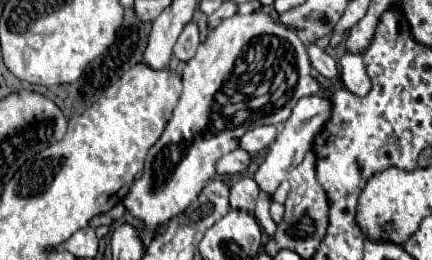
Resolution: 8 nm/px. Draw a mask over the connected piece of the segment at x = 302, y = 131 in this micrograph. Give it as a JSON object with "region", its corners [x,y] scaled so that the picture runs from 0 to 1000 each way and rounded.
{"region":[[[706,369],[688,392],[688,408],[678,415],[678,438],[660,462],[660,485],[655,500],[641,515],[641,538],[627,554],[609,631],[595,646],[586,692],[595,700],[600,731],[613,738],[623,762],[632,754],[632,738],[646,723],[646,708],[664,685],[664,662],[674,654],[678,638],[678,608],[683,608],[683,585],[688,585],[688,562],[697,562],[697,627],[706,604],[706,592],[715,577],[718,546],[725,546],[729,527],[748,500],[752,469],[762,462],[766,446],[766,392],[762,377],[748,377],[748,369]]]}

